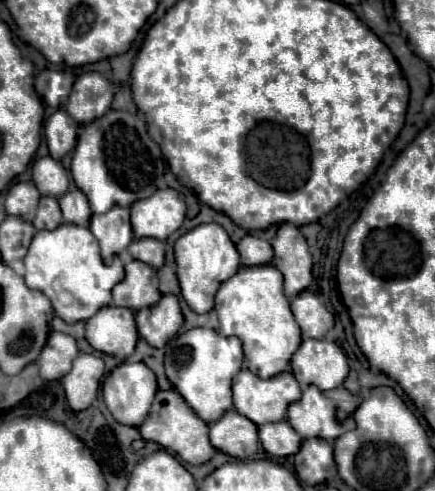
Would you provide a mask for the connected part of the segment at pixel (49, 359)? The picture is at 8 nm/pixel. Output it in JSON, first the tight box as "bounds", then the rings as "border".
{"bounds":[36,332,78,380],"border":[[[52,332],[36,362],[40,368],[40,378],[44,378],[44,380],[62,378],[66,372],[70,372],[76,356],[78,356],[76,340],[68,334]]]}

